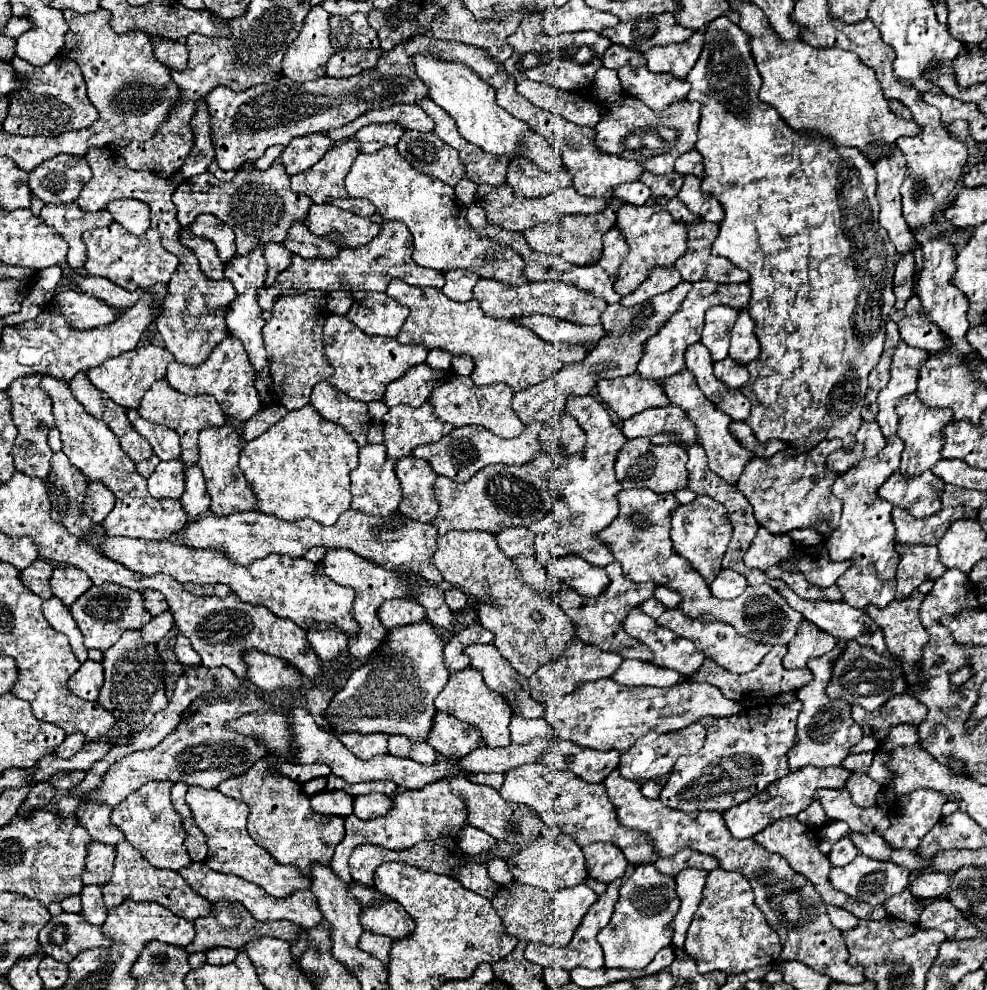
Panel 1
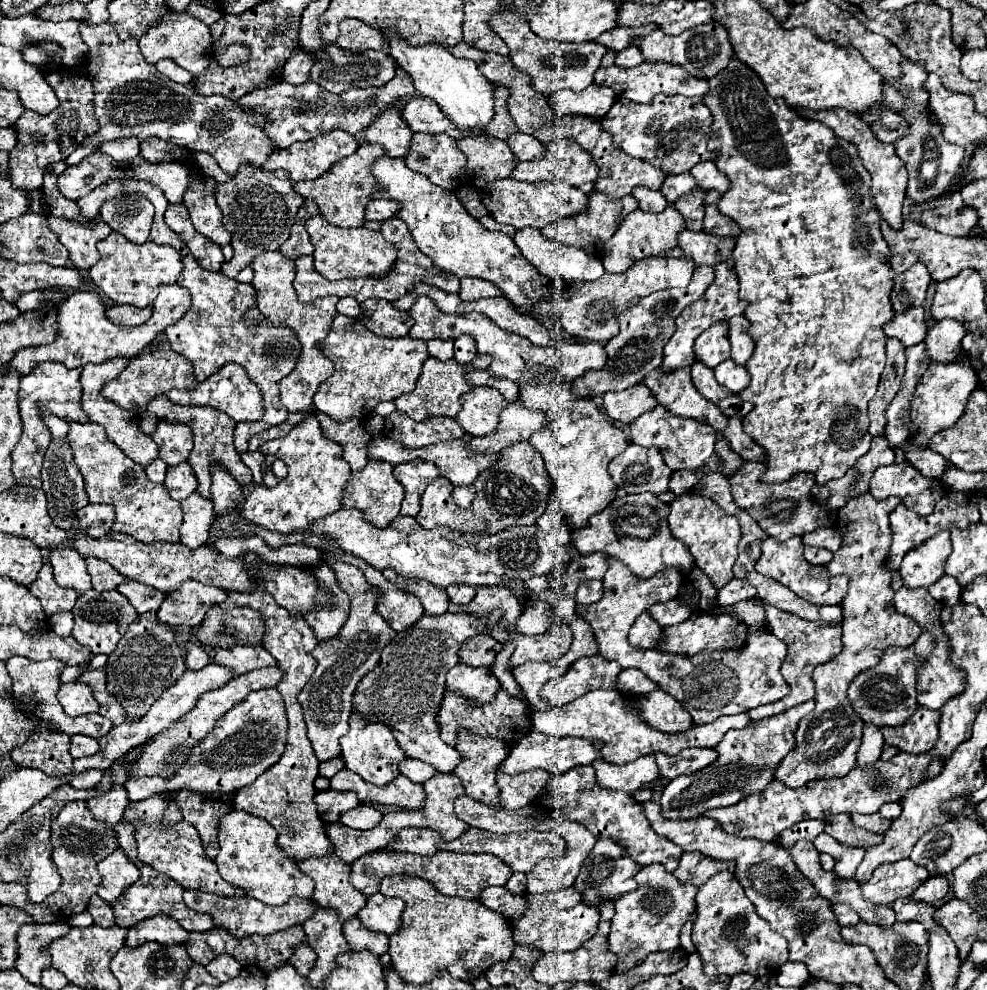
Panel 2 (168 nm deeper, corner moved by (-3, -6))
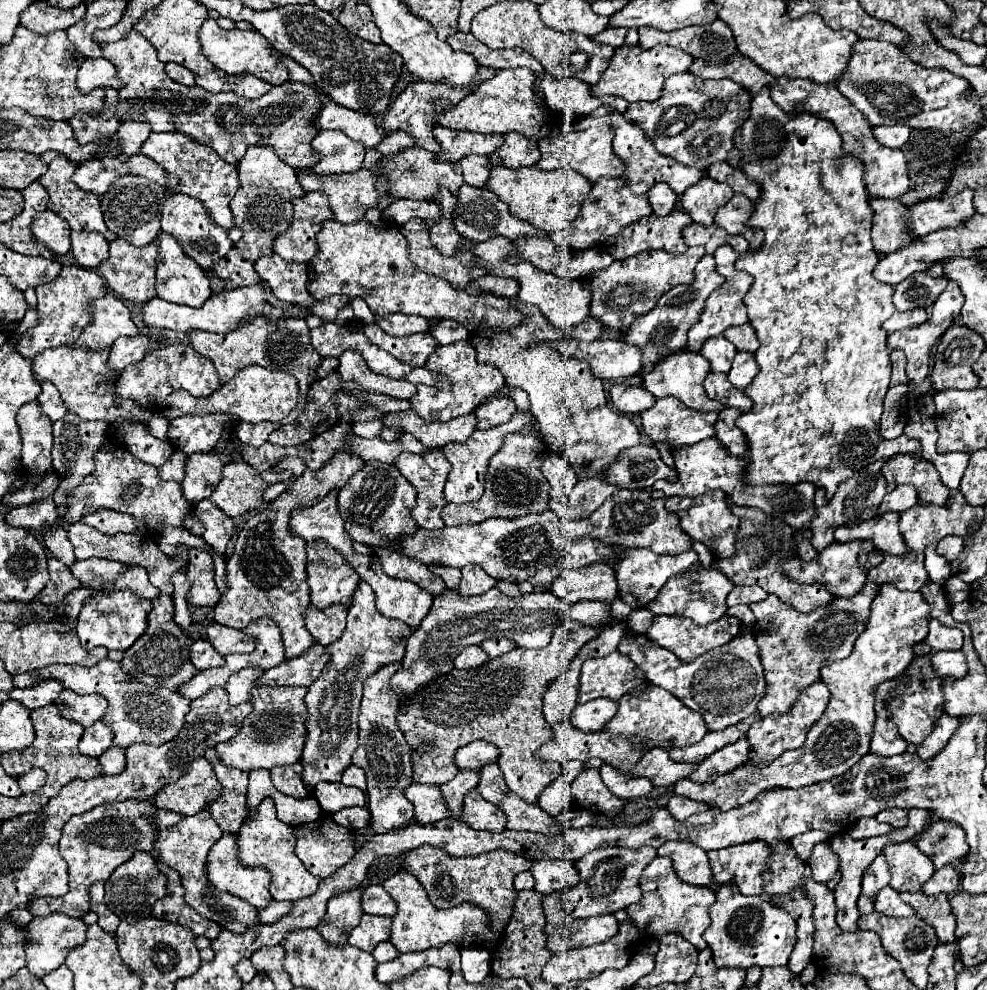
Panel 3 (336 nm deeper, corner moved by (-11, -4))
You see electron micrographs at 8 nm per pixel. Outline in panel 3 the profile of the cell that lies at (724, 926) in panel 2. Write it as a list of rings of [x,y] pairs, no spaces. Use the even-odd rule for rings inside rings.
[[[723,883],[719,891],[715,893],[717,901],[711,905],[709,915],[711,915],[711,925],[703,933],[703,939],[707,941],[709,949],[713,951],[713,959],[719,967],[739,967],[739,969],[749,969],[753,965],[759,967],[785,967],[789,961],[789,955],[795,947],[795,919],[781,907],[771,905],[763,897],[745,897],[737,889],[735,883]]]

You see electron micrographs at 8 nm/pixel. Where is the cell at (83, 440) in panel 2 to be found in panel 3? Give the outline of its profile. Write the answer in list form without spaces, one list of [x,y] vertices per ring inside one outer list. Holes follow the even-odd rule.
[[[105,443],[101,447],[101,451],[95,455],[93,473],[89,473],[81,481],[79,489],[71,489],[71,501],[67,503],[67,509],[61,511],[63,521],[69,525],[77,523],[87,513],[99,511],[99,505],[133,515],[141,531],[155,531],[161,523],[183,527],[183,519],[191,511],[191,505],[187,503],[187,499],[183,499],[181,485],[177,481],[159,479],[153,465],[139,461],[125,447],[113,443]]]

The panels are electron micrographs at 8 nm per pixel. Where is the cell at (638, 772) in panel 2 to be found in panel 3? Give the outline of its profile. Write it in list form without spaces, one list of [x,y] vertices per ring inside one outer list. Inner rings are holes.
[[[651,749],[643,755],[639,765],[635,765],[629,775],[633,777],[647,777],[655,785],[671,787],[681,779],[687,779],[697,769],[697,763],[677,763],[669,757],[665,749]]]

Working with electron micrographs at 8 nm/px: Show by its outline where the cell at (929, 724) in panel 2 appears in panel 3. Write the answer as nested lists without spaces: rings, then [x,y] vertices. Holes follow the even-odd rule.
[[[949,715],[939,717],[939,721],[935,723],[933,733],[917,749],[919,759],[929,761],[931,757],[935,757],[935,753],[939,753],[947,745],[947,741],[953,737],[953,733],[955,733],[957,727],[959,727],[959,719],[957,717],[949,717]]]

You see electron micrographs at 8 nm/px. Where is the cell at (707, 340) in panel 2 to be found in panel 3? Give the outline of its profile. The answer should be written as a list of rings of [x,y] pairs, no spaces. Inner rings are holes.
[[[711,337],[701,349],[701,355],[711,363],[711,371],[717,373],[729,373],[735,353],[735,345],[729,343],[725,337]]]

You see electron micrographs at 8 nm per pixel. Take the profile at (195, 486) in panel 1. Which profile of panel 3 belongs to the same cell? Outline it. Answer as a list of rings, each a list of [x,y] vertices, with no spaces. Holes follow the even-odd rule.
[[[199,501],[195,505],[195,515],[203,521],[205,525],[205,533],[203,539],[205,543],[209,543],[213,547],[213,551],[217,553],[225,553],[227,551],[227,543],[233,535],[233,519],[229,515],[225,515],[221,509],[217,509],[211,501]]]

